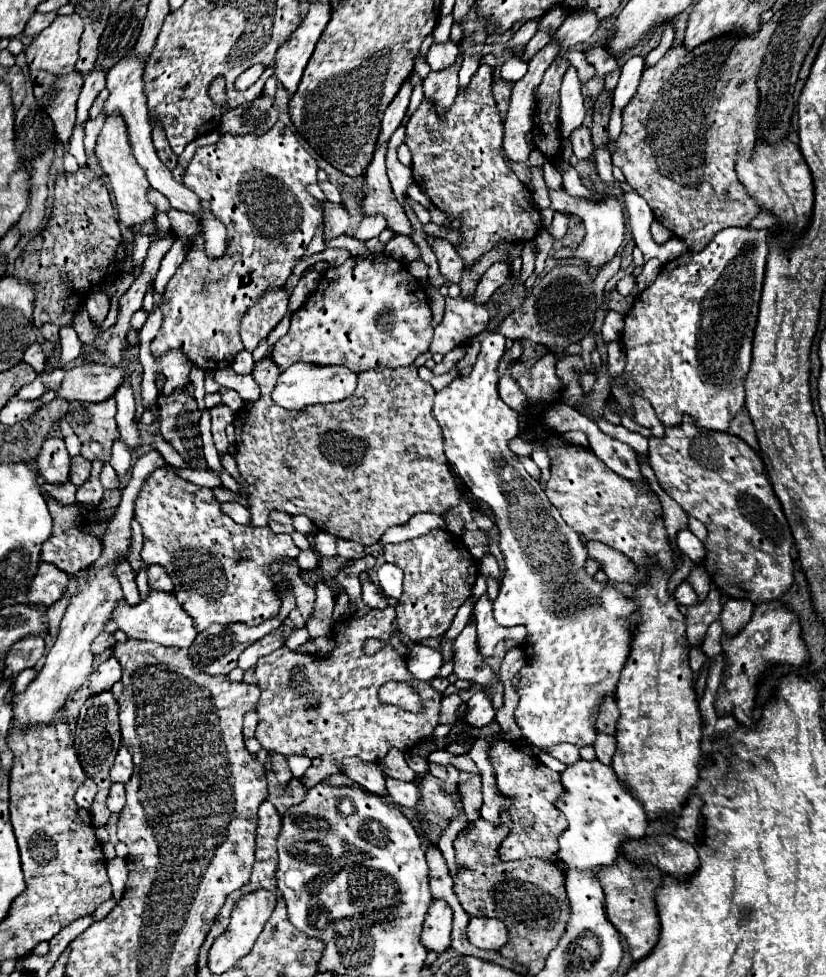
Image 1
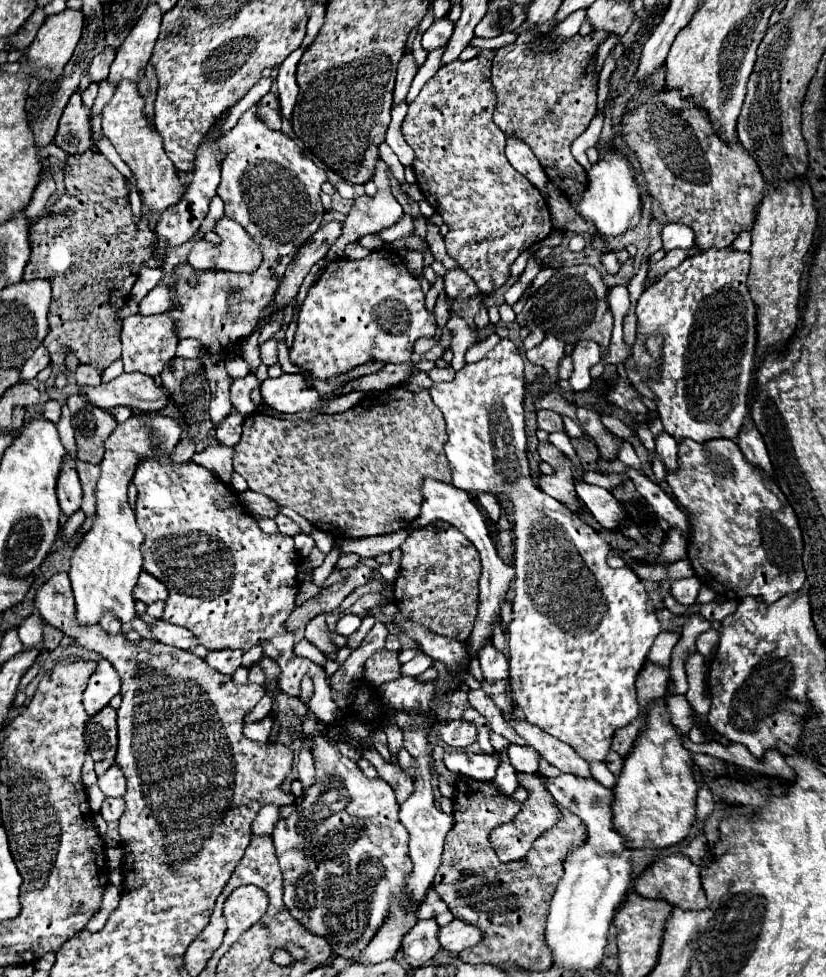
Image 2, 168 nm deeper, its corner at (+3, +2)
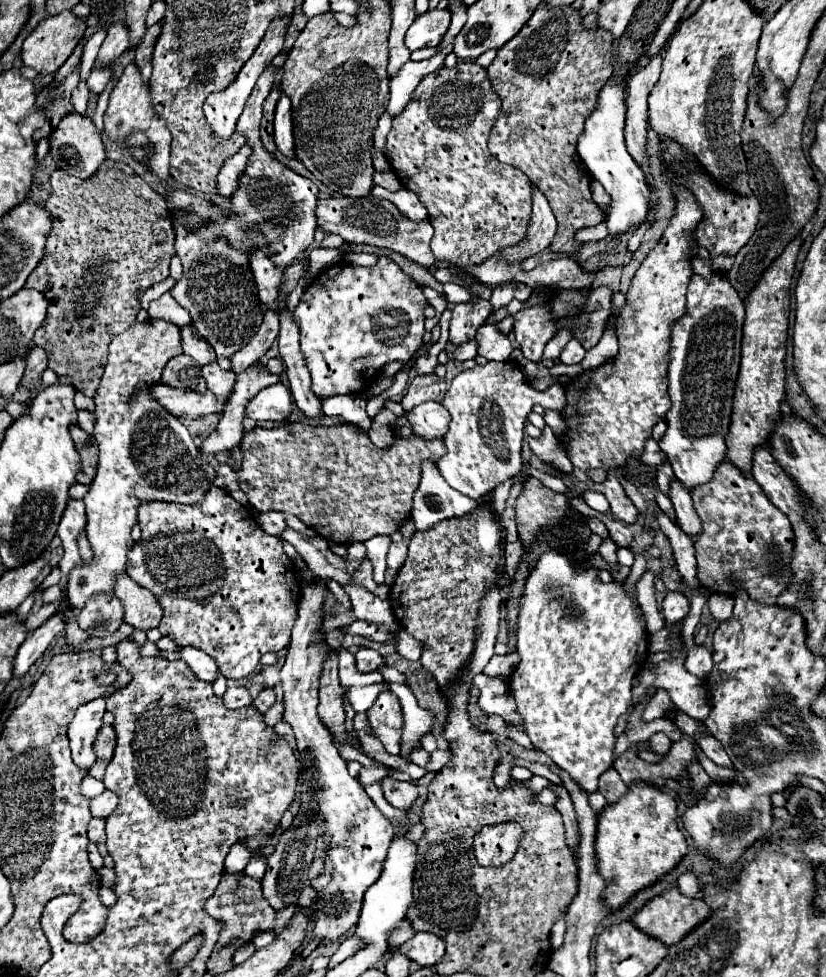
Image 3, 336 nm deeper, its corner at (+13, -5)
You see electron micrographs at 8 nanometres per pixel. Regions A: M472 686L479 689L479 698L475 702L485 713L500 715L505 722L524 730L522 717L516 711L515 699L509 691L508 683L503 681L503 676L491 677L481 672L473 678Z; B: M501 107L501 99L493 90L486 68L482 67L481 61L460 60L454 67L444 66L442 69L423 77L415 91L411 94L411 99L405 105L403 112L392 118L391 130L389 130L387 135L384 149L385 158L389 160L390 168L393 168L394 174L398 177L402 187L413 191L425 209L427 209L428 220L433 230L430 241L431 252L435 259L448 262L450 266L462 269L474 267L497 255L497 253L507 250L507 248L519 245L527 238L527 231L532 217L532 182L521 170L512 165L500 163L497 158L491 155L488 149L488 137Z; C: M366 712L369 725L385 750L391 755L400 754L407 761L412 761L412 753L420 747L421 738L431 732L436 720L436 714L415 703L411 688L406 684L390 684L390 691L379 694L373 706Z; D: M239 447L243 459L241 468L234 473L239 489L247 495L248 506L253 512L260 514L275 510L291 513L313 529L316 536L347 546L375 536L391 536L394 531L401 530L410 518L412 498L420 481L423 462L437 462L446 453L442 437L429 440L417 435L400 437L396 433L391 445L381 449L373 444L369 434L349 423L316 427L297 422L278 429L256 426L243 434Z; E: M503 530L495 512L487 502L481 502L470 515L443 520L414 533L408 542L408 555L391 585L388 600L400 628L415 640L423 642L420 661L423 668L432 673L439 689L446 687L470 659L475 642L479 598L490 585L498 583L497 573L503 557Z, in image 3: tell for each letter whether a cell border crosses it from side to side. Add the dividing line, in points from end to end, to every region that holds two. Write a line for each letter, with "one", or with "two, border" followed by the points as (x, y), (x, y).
A: one
B: one
C: two, border (390, 689), (398, 699), (401, 709), (400, 753)
D: one
E: one

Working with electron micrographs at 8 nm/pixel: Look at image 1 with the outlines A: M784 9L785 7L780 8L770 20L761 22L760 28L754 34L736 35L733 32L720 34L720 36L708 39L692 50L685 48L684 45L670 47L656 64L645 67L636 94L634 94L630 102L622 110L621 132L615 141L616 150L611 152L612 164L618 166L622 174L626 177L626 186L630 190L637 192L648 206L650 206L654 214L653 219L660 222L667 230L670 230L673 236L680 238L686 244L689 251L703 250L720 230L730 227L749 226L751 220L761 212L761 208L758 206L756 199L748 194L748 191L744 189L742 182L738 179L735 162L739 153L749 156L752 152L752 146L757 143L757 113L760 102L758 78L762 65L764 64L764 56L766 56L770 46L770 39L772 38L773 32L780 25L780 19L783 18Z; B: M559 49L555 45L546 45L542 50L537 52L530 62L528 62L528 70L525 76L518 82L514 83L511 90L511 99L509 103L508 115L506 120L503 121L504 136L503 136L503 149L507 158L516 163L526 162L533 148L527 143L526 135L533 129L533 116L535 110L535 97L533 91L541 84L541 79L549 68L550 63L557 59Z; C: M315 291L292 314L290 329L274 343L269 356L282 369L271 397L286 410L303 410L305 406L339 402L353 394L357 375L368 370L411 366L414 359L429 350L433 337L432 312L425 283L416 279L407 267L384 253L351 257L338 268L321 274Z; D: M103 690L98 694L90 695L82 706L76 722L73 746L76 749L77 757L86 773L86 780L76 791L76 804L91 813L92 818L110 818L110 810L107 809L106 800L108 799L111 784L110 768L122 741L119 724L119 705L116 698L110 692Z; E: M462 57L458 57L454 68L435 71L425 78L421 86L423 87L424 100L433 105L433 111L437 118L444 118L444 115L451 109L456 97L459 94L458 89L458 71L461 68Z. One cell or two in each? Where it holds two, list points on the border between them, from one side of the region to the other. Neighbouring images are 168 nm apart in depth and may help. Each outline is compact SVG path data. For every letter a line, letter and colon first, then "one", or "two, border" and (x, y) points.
A: one
B: one
C: two, border (282, 370), (295, 361), (308, 361), (320, 364), (345, 365), (357, 374)
D: two, border (87, 777), (96, 787), (90, 811)
E: one

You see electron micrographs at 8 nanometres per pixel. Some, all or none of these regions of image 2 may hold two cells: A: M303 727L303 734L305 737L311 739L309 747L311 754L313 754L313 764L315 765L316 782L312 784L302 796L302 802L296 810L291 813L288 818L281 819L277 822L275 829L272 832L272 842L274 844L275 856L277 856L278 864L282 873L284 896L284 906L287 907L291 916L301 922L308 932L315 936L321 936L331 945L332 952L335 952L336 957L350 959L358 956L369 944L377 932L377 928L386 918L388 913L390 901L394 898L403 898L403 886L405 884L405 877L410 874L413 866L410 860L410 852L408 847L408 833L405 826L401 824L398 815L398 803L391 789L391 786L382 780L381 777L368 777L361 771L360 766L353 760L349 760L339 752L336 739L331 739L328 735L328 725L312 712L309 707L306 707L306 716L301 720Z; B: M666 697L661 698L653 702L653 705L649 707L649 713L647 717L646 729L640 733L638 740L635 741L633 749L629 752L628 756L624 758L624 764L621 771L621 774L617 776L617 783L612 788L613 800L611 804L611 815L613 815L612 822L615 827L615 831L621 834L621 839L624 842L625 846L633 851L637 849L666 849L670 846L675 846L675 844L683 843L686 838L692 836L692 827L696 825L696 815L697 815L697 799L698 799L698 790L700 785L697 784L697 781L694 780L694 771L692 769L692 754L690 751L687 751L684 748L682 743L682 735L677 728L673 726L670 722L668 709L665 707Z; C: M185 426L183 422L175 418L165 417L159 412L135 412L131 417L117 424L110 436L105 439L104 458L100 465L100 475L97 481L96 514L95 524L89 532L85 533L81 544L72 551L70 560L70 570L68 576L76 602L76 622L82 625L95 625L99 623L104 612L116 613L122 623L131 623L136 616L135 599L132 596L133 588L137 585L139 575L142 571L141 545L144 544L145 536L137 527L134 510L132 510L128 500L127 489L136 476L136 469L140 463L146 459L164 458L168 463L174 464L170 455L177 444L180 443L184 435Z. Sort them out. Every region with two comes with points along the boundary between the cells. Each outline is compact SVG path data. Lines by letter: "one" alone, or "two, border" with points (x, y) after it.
A: one
B: one
C: one

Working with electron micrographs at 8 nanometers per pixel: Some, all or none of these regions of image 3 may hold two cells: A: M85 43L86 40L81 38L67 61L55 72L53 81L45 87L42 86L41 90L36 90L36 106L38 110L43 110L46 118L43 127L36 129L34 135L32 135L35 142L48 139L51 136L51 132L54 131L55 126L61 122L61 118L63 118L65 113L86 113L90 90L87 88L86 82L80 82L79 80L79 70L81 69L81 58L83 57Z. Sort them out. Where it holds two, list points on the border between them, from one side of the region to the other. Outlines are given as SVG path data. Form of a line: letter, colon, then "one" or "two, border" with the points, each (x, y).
A: two, border (79, 81), (71, 91), (69, 99), (74, 111)

